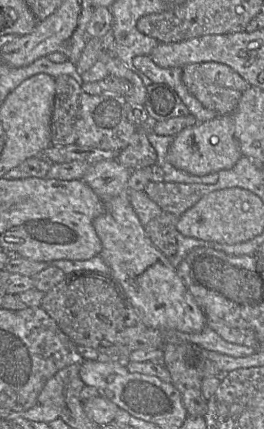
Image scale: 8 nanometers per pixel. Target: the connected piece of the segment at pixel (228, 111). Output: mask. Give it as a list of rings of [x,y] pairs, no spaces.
[[[187,64],[182,67],[182,82],[189,93],[218,116],[232,115],[242,92],[206,82],[198,71],[198,65]]]

